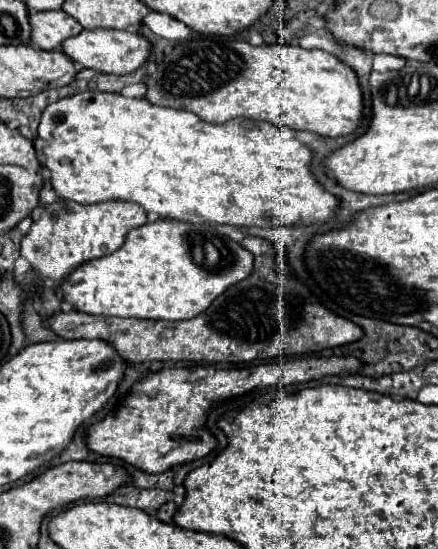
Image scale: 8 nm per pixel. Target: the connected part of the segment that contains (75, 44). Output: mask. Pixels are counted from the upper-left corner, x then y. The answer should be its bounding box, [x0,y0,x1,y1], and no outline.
[61,28,151,74]

